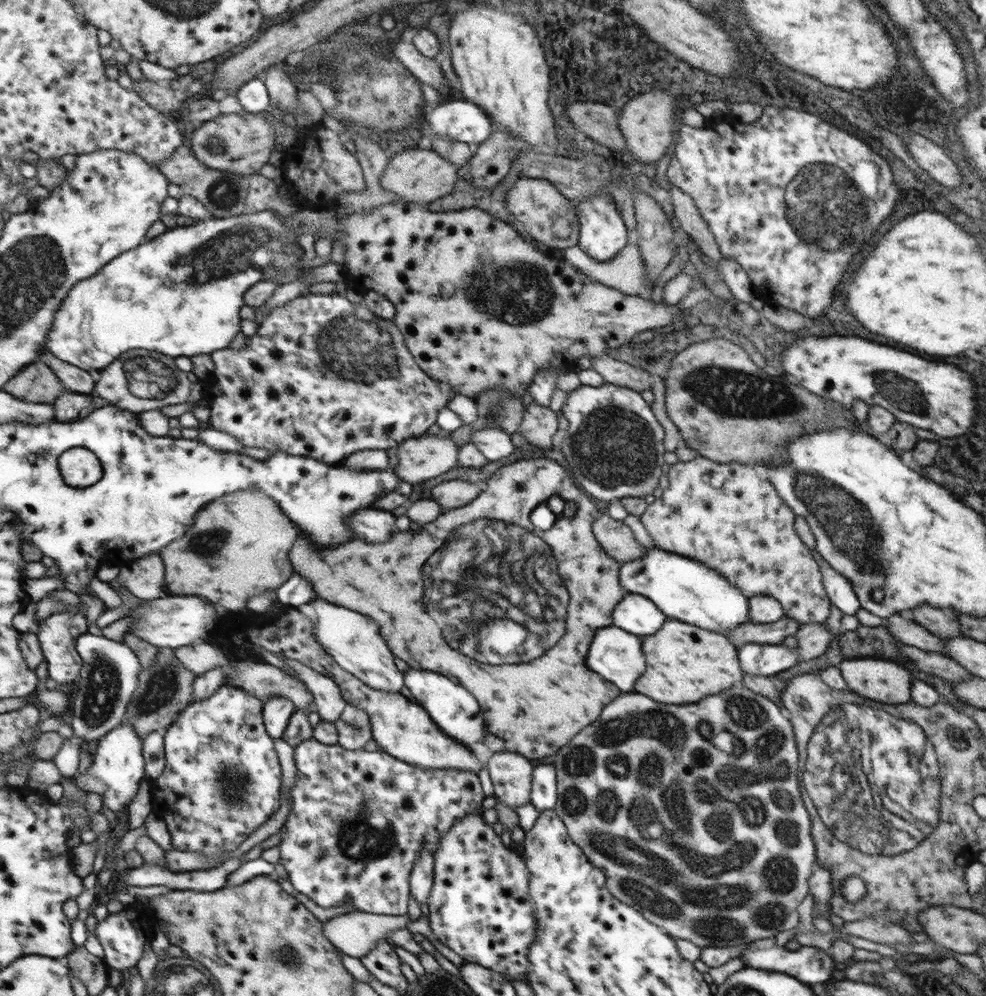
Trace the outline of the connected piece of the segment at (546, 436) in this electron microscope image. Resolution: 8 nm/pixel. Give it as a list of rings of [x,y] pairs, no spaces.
[[[532,400],[524,408],[517,433],[523,436],[523,440],[527,444],[547,448],[548,450],[552,446],[553,434],[557,430],[557,415],[555,415],[555,412]]]

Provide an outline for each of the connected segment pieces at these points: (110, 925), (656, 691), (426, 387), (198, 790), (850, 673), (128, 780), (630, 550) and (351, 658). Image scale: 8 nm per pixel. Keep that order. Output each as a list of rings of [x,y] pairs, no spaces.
[[[133,903],[123,912],[111,913],[110,916],[98,921],[97,938],[104,946],[105,958],[113,969],[124,974],[138,967],[139,960],[146,955],[146,945],[155,938],[155,927],[160,924],[152,904]]]
[[[677,620],[665,622],[655,636],[645,636],[641,650],[645,654],[645,672],[635,682],[635,692],[651,696],[663,704],[699,702],[703,696],[717,694],[741,680],[742,668],[737,664],[737,652],[725,635],[699,630]]]
[[[339,293],[328,294],[305,294],[300,298],[289,301],[285,306],[278,306],[267,314],[266,319],[258,324],[257,333],[250,339],[244,349],[231,349],[215,351],[211,358],[215,364],[212,377],[205,382],[209,394],[207,400],[210,402],[211,428],[216,431],[227,433],[238,439],[244,447],[263,448],[270,455],[277,452],[287,452],[292,456],[307,456],[327,464],[343,464],[349,457],[361,451],[383,450],[397,448],[405,440],[419,438],[426,434],[427,429],[435,424],[435,416],[439,413],[437,409],[443,409],[447,402],[455,396],[456,392],[446,382],[432,379],[426,372],[415,364],[406,347],[405,337],[399,332],[397,325],[391,320],[383,320],[376,315],[362,300],[353,304]]]
[[[223,685],[217,692],[205,700],[197,700],[191,702],[187,708],[183,709],[177,717],[177,720],[163,732],[166,748],[166,767],[163,774],[158,779],[150,780],[150,788],[155,796],[155,802],[162,804],[162,808],[155,808],[155,812],[161,812],[161,821],[166,821],[166,825],[170,830],[174,849],[201,852],[204,855],[214,857],[223,854],[223,852],[231,852],[235,848],[239,848],[249,834],[253,834],[255,830],[262,828],[277,814],[282,806],[282,786],[284,772],[278,749],[275,746],[275,739],[267,732],[264,723],[264,705],[262,698],[247,692],[245,689],[234,687],[233,685]]]
[[[861,658],[841,661],[837,668],[846,680],[847,690],[871,700],[903,704],[911,698],[909,672],[889,660]]]
[[[129,723],[121,724],[108,732],[96,748],[94,761],[88,772],[80,773],[75,779],[78,786],[88,792],[102,796],[104,805],[115,814],[121,816],[122,810],[129,810],[141,781],[146,778],[146,760],[144,757],[144,741]]]
[[[607,513],[594,520],[593,533],[605,552],[620,563],[637,560],[646,554],[646,548],[633,539],[629,527]]]
[[[318,596],[312,604],[317,616],[315,638],[324,646],[341,668],[358,676],[371,688],[377,688],[383,692],[397,692],[403,688],[403,677],[395,664],[393,653],[389,650],[387,641],[381,633],[381,625],[370,616],[361,612],[327,602],[326,598]]]

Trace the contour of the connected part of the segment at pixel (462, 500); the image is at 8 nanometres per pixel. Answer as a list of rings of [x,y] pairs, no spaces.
[[[449,480],[431,488],[429,499],[437,502],[443,512],[463,506],[471,502],[479,494],[479,488],[475,484],[471,484],[471,482]]]

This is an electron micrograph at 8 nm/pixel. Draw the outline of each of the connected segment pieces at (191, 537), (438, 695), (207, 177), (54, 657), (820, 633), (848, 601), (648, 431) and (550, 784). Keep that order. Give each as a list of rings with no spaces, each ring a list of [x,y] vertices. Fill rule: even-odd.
[[[246,490],[245,492],[235,492],[234,495],[227,495],[225,499],[214,500],[213,503],[207,504],[207,506],[198,512],[195,517],[194,526],[190,528],[183,538],[171,543],[169,547],[165,547],[160,555],[163,558],[166,566],[165,586],[168,590],[171,590],[175,595],[199,595],[220,604],[225,610],[228,610],[231,614],[247,615],[247,602],[257,596],[257,594],[263,594],[263,592],[269,592],[269,590],[277,591],[281,588],[287,580],[289,580],[296,570],[294,565],[291,564],[290,553],[294,547],[295,541],[298,539],[298,528],[289,516],[286,515],[284,510],[280,507],[278,500],[271,498],[271,496],[265,496],[261,490]]]
[[[405,667],[405,672],[406,687],[412,694],[414,702],[422,706],[431,720],[448,737],[463,743],[463,746],[467,748],[470,748],[471,744],[482,743],[482,736],[487,733],[487,728],[483,724],[485,716],[483,716],[482,708],[477,706],[477,701],[472,693],[467,692],[467,689],[455,684],[442,673],[408,667]]]
[[[185,146],[174,156],[170,156],[160,163],[159,168],[171,183],[178,184],[183,188],[183,194],[197,198],[212,214],[212,217],[239,216],[243,214],[243,209],[248,207],[250,177],[244,177],[241,173],[209,168],[200,162],[199,157],[195,156],[195,152]]]
[[[78,605],[67,612],[54,614],[39,624],[38,637],[48,660],[49,677],[58,684],[69,684],[79,680],[83,657],[78,651],[78,638],[89,633],[89,622],[85,618],[85,607]]]
[[[807,623],[793,634],[797,639],[798,659],[806,661],[819,656],[832,639],[832,634],[822,623]]]
[[[811,549],[813,554],[813,560],[819,564],[819,570],[821,570],[821,582],[823,582],[823,588],[827,598],[831,600],[831,604],[836,606],[843,615],[854,615],[860,606],[853,592],[849,581],[837,574],[832,568],[819,556],[816,549]]]
[[[605,382],[602,385],[580,385],[568,392],[567,401],[560,412],[568,422],[561,440],[561,453],[569,464],[571,476],[574,477],[575,484],[579,484],[579,488],[583,488],[591,497],[605,501],[620,499],[623,496],[641,498],[653,494],[665,454],[661,446],[663,430],[653,417],[650,404],[645,402],[638,392]]]
[[[540,764],[533,769],[530,803],[538,810],[552,809],[556,803],[556,780],[552,764]]]

